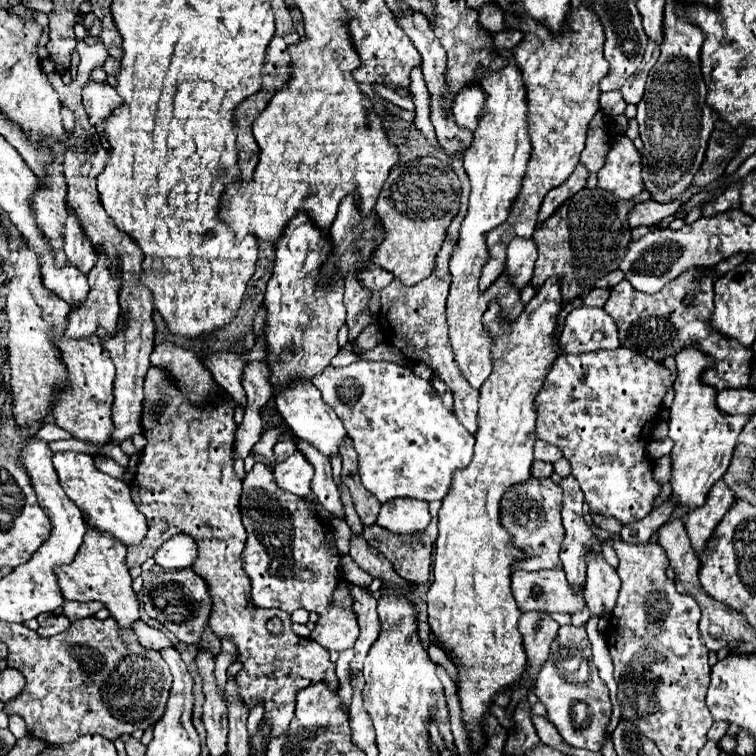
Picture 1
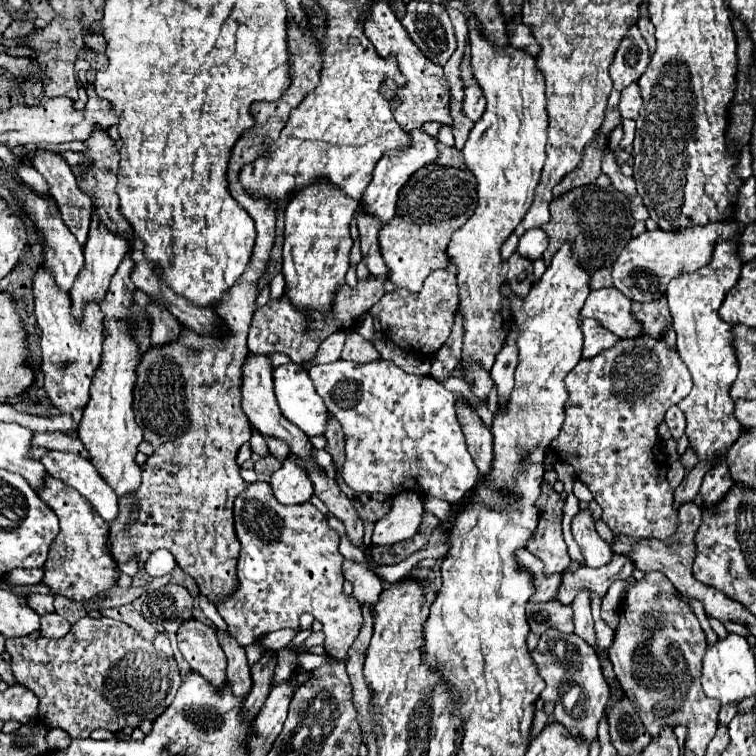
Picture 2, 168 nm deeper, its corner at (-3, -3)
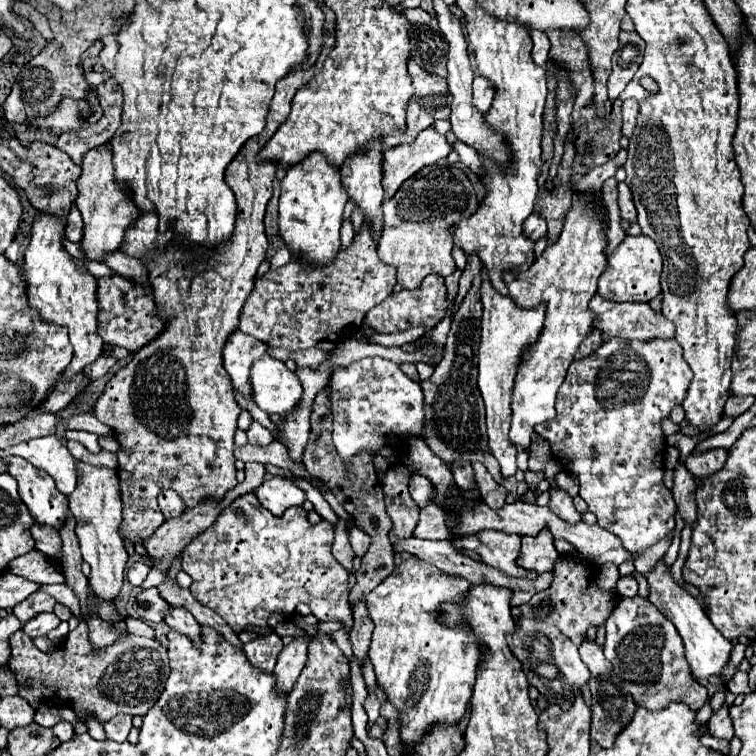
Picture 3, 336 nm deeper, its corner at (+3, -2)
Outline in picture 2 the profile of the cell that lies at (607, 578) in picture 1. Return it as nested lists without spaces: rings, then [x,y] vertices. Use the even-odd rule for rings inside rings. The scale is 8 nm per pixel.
[[[580,509],[574,515],[572,535],[574,535],[576,543],[580,545],[588,567],[602,567],[602,565],[610,563],[614,553],[612,553],[610,545],[598,537],[598,533],[594,529],[594,519],[592,519],[588,509]]]

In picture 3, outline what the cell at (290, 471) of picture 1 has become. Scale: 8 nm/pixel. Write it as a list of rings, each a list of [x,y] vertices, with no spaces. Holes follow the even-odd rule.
[[[270,478],[266,482],[262,482],[254,494],[258,496],[260,504],[270,510],[274,516],[282,516],[286,508],[290,506],[300,506],[306,500],[304,490],[300,490],[298,486],[294,486],[288,480],[282,478]]]

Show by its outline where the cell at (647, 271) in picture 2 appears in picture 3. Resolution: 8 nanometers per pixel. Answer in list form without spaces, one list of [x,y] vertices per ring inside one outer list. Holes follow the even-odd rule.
[[[644,234],[626,236],[608,258],[608,268],[598,280],[598,294],[602,298],[612,298],[616,302],[650,302],[658,296],[660,274],[662,256],[658,252],[656,242]]]

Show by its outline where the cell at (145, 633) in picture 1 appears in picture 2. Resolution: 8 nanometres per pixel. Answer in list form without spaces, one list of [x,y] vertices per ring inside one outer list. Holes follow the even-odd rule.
[[[122,605],[122,607],[114,607],[114,609],[108,609],[108,607],[100,607],[98,609],[104,617],[110,617],[110,619],[116,619],[116,621],[122,621],[126,625],[130,625],[132,629],[136,629],[144,639],[150,639],[158,633],[132,605]]]

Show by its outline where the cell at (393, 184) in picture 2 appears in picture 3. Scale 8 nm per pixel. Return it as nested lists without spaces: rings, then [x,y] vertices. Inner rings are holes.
[[[426,128],[412,144],[388,148],[382,154],[382,186],[384,198],[392,198],[396,190],[412,174],[428,164],[436,164],[450,154],[452,146],[434,128]]]

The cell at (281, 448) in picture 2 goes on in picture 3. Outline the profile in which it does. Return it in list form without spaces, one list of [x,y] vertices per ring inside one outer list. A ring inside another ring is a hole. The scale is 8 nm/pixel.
[[[252,422],[250,430],[248,430],[248,442],[254,446],[268,446],[274,440],[274,436],[270,434],[270,430],[266,430],[262,424]]]

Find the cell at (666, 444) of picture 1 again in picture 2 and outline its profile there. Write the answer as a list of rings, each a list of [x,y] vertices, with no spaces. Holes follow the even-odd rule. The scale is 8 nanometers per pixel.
[[[674,405],[668,409],[666,413],[666,423],[670,427],[670,433],[672,433],[672,439],[680,439],[684,435],[684,427],[686,427],[686,417],[684,413]]]

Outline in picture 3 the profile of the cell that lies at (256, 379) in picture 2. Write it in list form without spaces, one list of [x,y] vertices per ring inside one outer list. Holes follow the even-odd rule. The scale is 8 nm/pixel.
[[[240,330],[232,334],[224,346],[224,368],[232,378],[232,388],[248,400],[252,400],[252,382],[248,382],[252,362],[260,360],[266,350],[268,346],[264,342],[242,334]]]

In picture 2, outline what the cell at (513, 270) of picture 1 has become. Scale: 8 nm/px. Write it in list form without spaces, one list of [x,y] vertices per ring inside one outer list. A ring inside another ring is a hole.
[[[530,229],[520,237],[518,253],[536,261],[538,257],[542,257],[546,247],[548,247],[548,235],[542,229]]]

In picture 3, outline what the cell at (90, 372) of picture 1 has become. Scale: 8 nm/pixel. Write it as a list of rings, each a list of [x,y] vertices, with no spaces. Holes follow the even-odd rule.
[[[38,214],[34,218],[34,226],[32,226],[32,240],[24,252],[24,282],[26,282],[26,294],[28,294],[28,304],[40,314],[40,318],[48,324],[54,326],[66,326],[68,334],[70,334],[70,344],[74,348],[74,360],[72,364],[66,366],[66,370],[60,374],[58,382],[70,382],[76,378],[76,374],[80,374],[84,370],[84,366],[92,364],[96,358],[102,356],[102,346],[104,340],[100,338],[100,334],[96,334],[96,278],[84,270],[80,270],[70,256],[64,252],[62,246],[62,232],[64,232],[66,222],[54,218],[52,214]]]

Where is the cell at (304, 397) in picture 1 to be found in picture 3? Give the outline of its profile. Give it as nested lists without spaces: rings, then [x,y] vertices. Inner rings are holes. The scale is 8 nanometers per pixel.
[[[268,354],[252,364],[252,388],[258,408],[280,416],[294,412],[304,392],[298,376]]]

